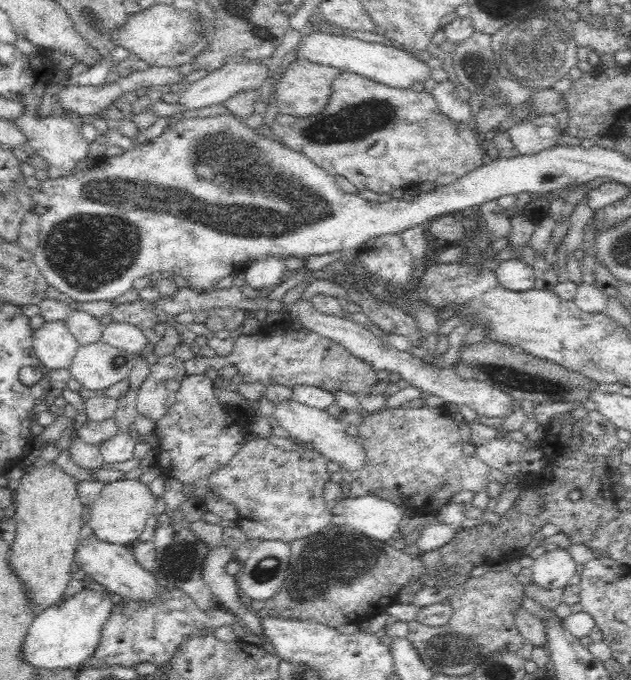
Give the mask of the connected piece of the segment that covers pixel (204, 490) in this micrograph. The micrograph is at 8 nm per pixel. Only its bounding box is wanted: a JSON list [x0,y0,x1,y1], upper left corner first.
[156,375,252,522]

